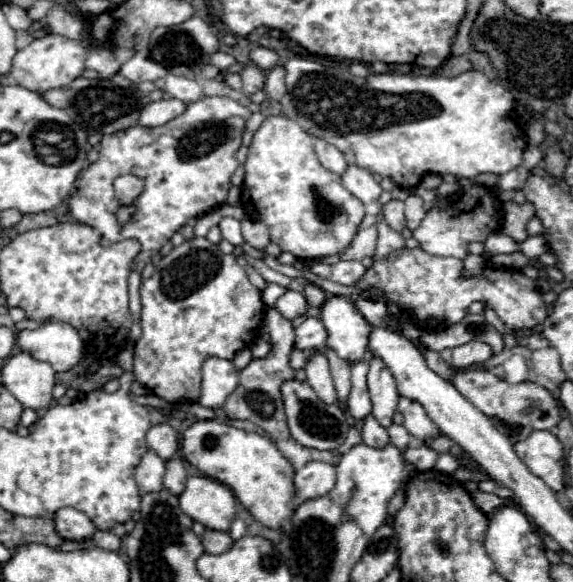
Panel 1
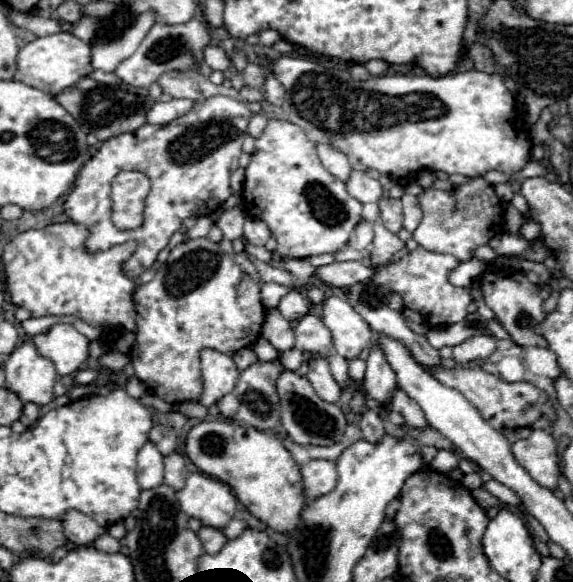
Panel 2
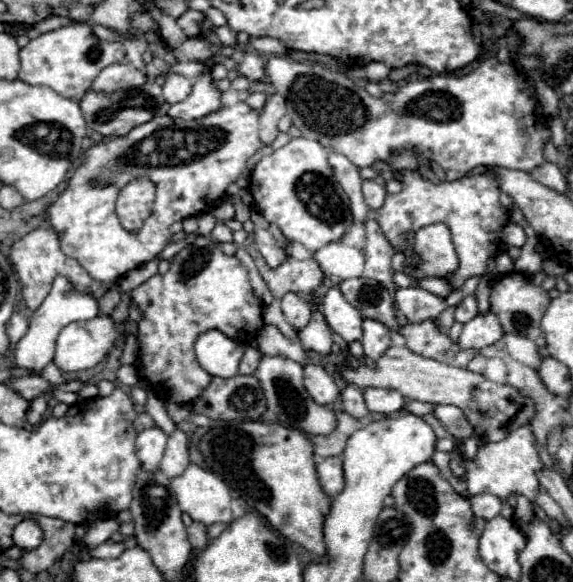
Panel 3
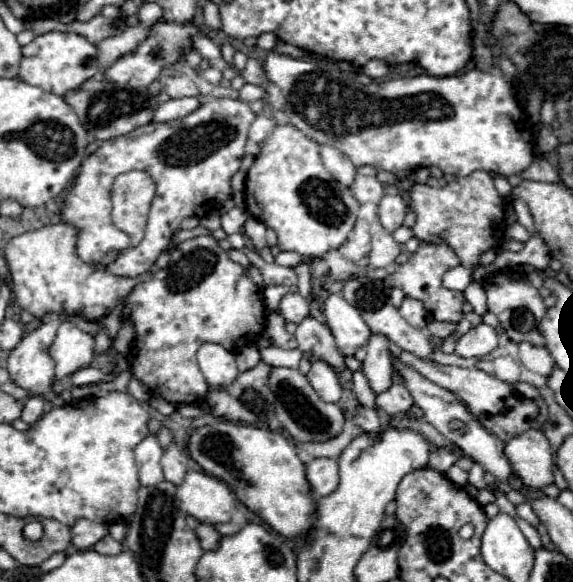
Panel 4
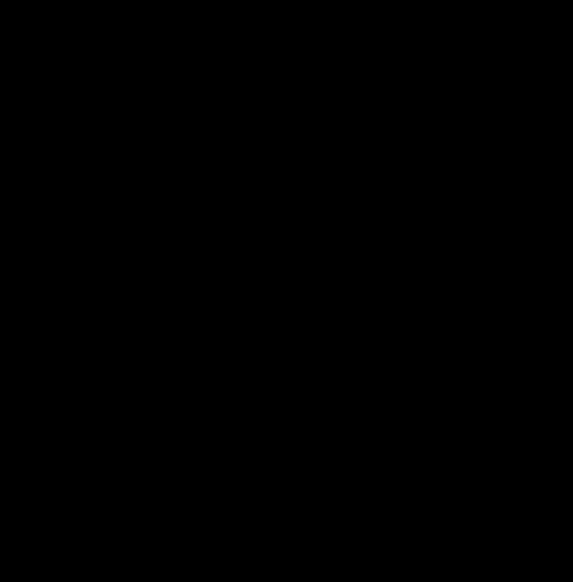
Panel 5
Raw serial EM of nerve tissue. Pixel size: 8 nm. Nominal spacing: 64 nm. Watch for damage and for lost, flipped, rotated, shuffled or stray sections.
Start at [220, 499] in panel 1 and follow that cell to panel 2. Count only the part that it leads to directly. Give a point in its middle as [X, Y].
[204, 499]

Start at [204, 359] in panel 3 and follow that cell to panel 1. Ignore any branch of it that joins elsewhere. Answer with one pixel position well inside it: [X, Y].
[220, 378]

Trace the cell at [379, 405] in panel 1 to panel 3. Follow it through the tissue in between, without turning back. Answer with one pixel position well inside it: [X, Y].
[377, 338]

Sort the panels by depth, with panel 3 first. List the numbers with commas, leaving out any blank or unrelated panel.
3, 4, 2, 1

